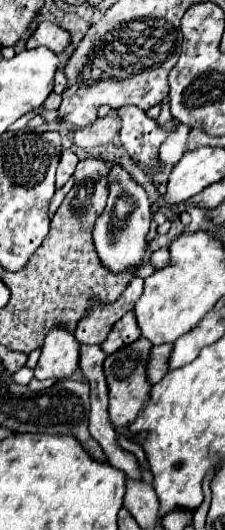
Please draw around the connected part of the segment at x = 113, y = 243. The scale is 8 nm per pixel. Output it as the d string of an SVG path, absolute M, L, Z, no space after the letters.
M114 165L108 177L110 177L108 205L104 207L104 213L96 219L92 235L102 265L112 273L124 273L128 269L140 267L144 259L148 245L146 235L150 227L150 201L146 191L120 165Z

